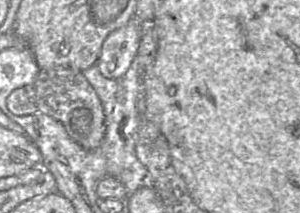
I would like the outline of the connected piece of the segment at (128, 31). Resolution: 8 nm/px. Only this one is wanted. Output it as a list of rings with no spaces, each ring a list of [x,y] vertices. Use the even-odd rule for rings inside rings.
[[[132,17],[124,26],[111,32],[102,45],[97,61],[98,68],[103,76],[111,79],[122,77],[129,69],[135,58],[141,40],[142,23],[136,17]]]

